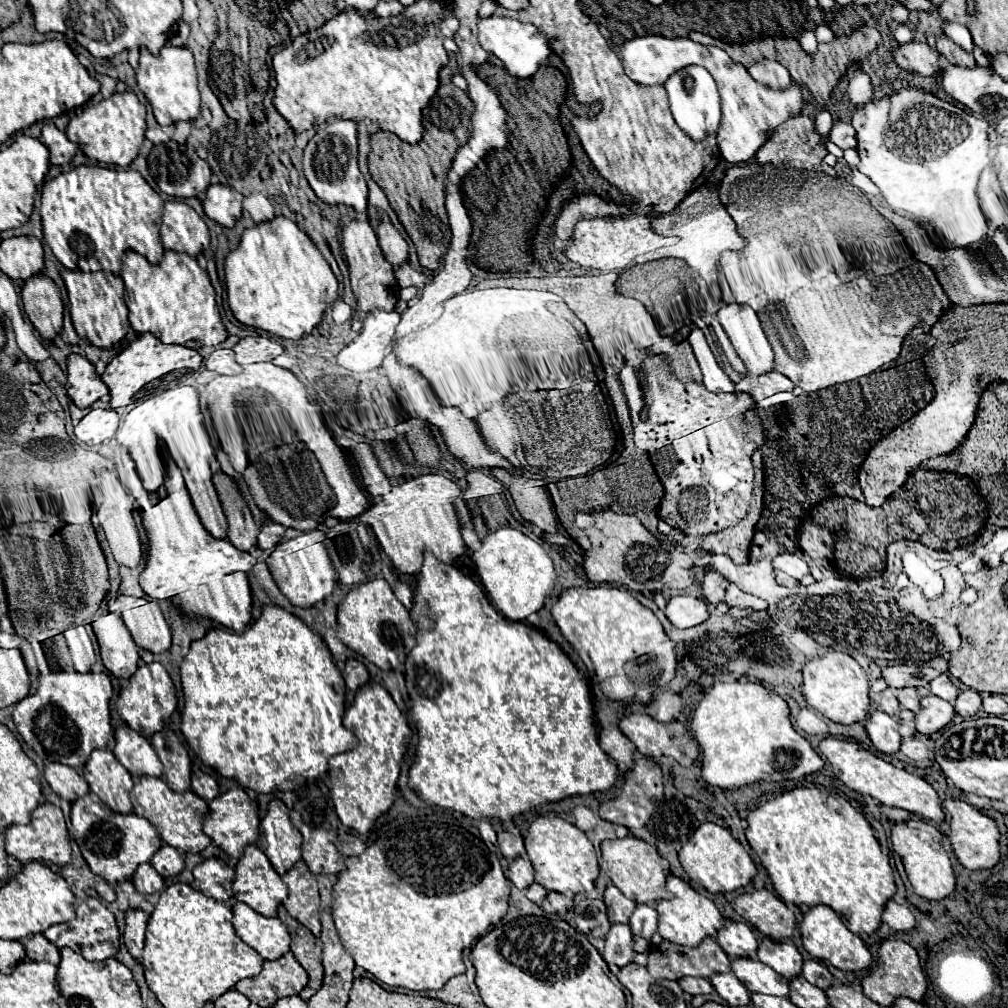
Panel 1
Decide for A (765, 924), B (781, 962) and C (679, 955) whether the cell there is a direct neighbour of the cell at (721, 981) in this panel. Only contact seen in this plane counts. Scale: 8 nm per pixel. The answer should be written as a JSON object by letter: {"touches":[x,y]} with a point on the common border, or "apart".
{"A":"apart","B":"apart","C":{"touches":[719,972]}}

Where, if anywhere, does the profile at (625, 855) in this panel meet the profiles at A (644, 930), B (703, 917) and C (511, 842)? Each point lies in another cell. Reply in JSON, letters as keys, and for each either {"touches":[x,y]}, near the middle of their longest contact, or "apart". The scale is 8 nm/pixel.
{"A":{"touches":[645,902]},"B":{"touches":[667,889]},"C":"apart"}

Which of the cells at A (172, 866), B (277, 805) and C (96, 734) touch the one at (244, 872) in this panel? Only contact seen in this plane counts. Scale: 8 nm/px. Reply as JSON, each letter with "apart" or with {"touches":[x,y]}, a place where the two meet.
{"A":"apart","B":{"touches":[268,860]},"C":"apart"}

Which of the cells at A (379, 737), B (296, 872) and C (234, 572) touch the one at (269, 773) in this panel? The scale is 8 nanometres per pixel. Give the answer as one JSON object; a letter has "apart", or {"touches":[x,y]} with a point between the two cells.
{"A":{"touches":[345,750]},"B":"apart","C":{"touches":[234,631]}}

